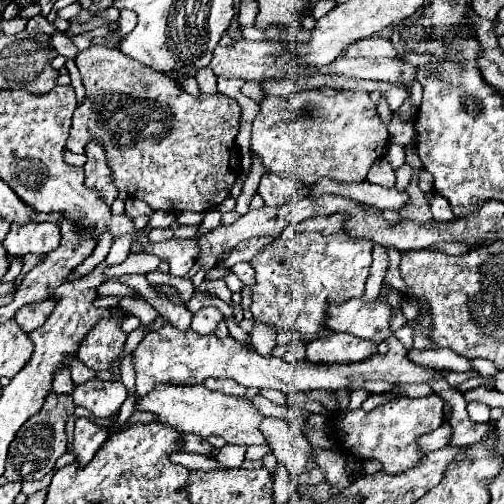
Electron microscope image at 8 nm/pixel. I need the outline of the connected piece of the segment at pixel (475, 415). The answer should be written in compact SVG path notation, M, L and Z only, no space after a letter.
M469 402L469 404L467 404L467 412L469 412L469 416L471 416L475 422L487 422L491 408L485 406L485 404L481 404L481 402Z

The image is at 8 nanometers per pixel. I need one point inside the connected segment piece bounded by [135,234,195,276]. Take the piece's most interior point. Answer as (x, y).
(180, 254)

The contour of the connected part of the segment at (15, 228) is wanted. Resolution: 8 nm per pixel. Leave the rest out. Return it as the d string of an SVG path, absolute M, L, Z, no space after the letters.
M11 224L9 234L3 240L5 250L11 256L25 256L25 254L37 254L45 256L47 252L53 252L59 246L61 234L57 224Z

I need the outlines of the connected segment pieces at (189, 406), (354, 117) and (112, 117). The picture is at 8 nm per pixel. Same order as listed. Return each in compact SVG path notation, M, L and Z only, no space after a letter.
M159 384L147 396L139 398L137 410L147 410L157 414L165 424L177 428L179 432L193 432L203 438L221 436L229 444L267 444L267 438L259 430L263 422L263 414L253 406L253 402L245 396L227 396L223 392L211 392L203 384L199 386L173 386Z
M319 88L299 90L287 96L267 96L261 102L261 112L253 120L253 136L251 136L251 150L263 158L265 168L277 174L295 176L303 186L313 184L315 180L329 176L335 180L359 182L365 180L367 170L385 154L389 144L389 132L381 122L381 116L371 102L367 92L353 92L353 90L339 90L333 96L327 96Z
M91 46L75 58L85 84L85 100L75 108L73 126L67 140L71 152L85 154L89 140L103 144L107 166L113 172L113 186L125 190L131 198L147 202L153 210L163 212L205 212L219 206L231 192L233 182L241 174L239 156L235 152L235 136L239 130L241 108L237 100L217 92L191 96L183 86L153 68L145 68L119 48Z

